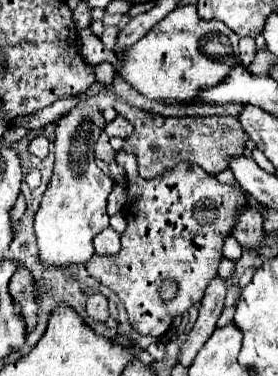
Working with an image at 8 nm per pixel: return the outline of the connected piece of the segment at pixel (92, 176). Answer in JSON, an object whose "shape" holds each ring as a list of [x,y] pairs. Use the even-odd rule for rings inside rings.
{"shape":[[[88,103],[76,105],[56,123],[54,175],[34,217],[42,263],[72,265],[90,261],[94,255],[94,235],[108,227],[106,199],[114,187],[114,181],[106,173],[102,173],[94,163],[94,145],[104,125],[106,121],[102,117],[102,111],[96,105]]]}

